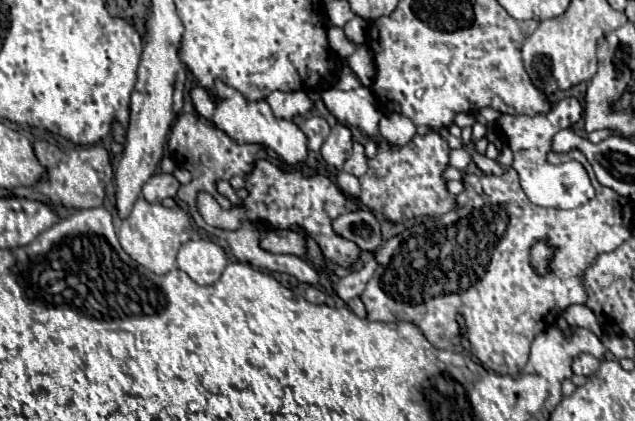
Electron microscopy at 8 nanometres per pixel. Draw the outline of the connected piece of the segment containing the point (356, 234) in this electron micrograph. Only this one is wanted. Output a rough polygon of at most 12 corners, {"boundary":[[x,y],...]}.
{"boundary":[[366,209],[340,215],[338,235],[364,251],[382,241],[376,217]]}

